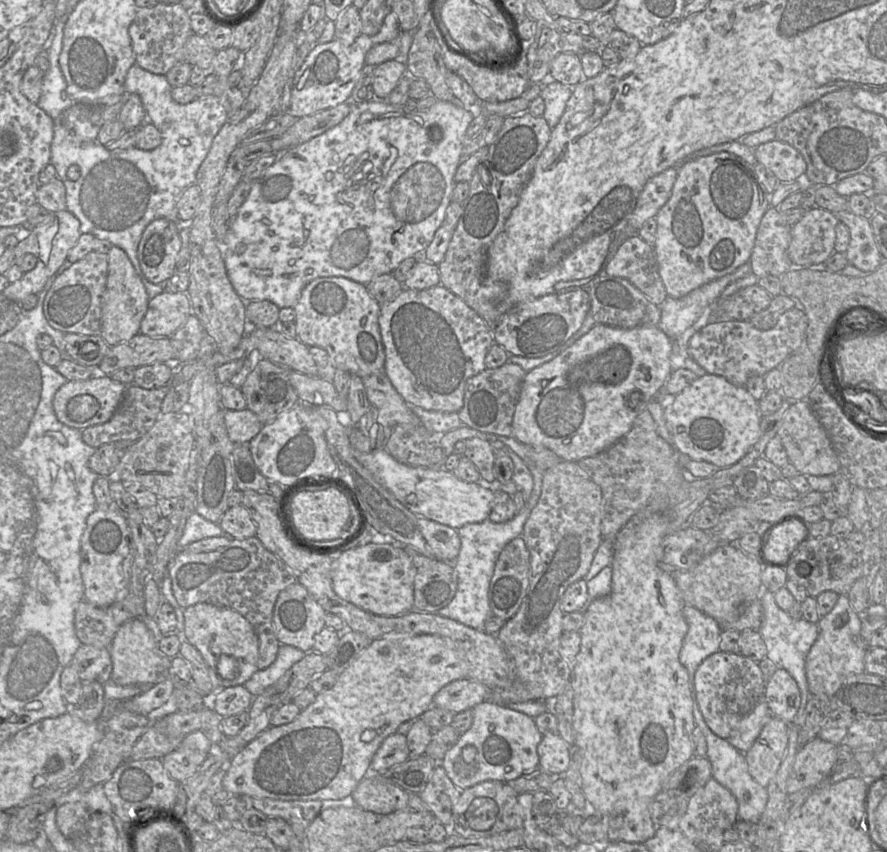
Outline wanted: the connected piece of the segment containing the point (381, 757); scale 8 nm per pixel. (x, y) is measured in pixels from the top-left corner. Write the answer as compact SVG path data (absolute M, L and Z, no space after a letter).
M395 732L380 745L371 761L370 773L383 772L407 761L410 757L405 735Z

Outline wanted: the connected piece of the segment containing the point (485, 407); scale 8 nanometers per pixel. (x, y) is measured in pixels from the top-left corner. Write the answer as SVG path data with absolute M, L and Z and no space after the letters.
M508 361L498 368L486 367L471 377L465 386L464 405L458 412L462 423L485 433L513 437L513 417L525 375L522 367Z

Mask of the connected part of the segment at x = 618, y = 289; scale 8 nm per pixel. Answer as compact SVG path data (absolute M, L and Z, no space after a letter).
M602 275L585 289L590 296L590 313L596 323L616 328L632 329L657 326L661 318L660 306L652 303L636 286L625 278Z

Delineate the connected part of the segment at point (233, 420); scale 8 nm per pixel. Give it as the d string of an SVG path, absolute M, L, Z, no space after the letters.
M249 409L226 410L224 422L230 440L234 443L249 443L262 429L258 416Z

